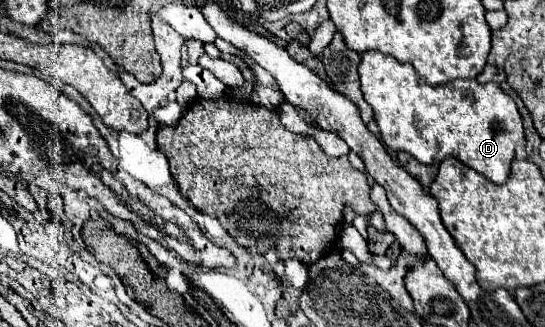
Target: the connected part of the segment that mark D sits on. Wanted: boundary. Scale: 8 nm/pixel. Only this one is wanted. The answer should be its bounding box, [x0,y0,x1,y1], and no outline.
[357,51,525,185]

